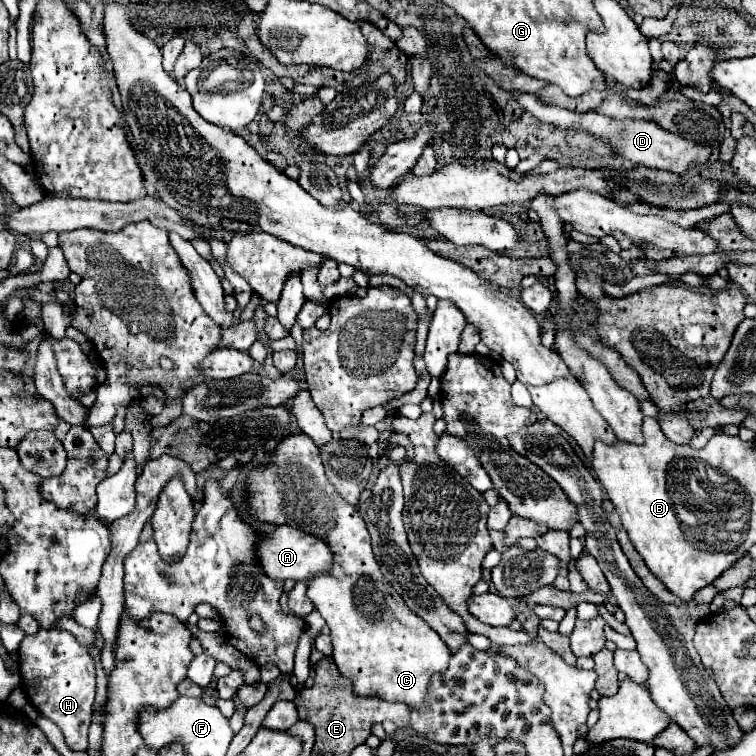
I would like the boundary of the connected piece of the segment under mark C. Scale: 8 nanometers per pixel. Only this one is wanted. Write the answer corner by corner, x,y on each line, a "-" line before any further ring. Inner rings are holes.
296,431
290,433
284,443
274,449
272,463
266,467
254,469
248,475
248,505
252,509
252,517
258,521
268,521
276,525
292,525
296,529
308,531
320,539
324,539
334,553
334,569
328,575
318,575
316,579
308,581
308,599
314,603
316,611
324,617
326,625
330,627
330,637
334,643
334,663
342,677
350,679
354,685
354,695
360,697
376,697
384,701
402,701
410,709
418,709
422,699
426,699
428,685
434,673
446,671
452,653
442,643
440,635
432,631
418,615
408,611
406,603
392,591
392,585
382,575
372,547
370,535
366,529
364,519
360,517
358,509
346,503
334,485
328,481
324,473
324,465
320,461
320,451
314,441

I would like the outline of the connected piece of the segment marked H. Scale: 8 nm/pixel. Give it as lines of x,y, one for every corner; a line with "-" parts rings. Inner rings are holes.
40,629
38,633
22,639
18,665
22,677
20,687
28,695
30,703
62,729
66,743
74,751
86,751
88,723
96,695
96,665
90,649
78,643
70,631

